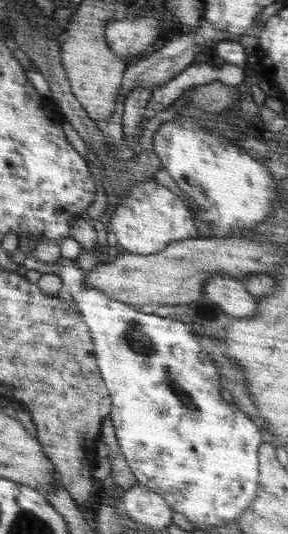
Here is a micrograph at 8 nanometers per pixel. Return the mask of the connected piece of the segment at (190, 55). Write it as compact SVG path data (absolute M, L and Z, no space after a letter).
M201 20L198 26L199 28L196 32L175 37L170 41L166 40L166 43L159 50L128 64L119 88L119 94L127 96L139 85L151 85L155 90L173 79L187 66L194 64L196 60L203 59L202 52L207 46L213 46L214 42L217 44L223 39L233 40L233 38L229 38L229 34L217 30L215 26L211 26L205 20Z

